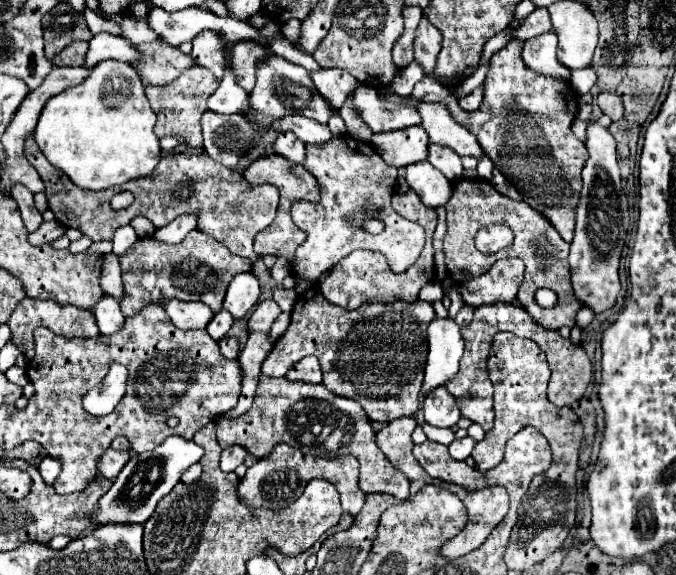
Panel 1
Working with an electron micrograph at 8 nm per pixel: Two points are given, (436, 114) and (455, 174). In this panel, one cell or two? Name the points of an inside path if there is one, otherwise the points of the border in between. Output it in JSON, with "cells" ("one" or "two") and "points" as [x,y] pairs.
{"cells":"two","points":[[430,143],[438,143],[449,146],[450,148],[452,148],[454,152],[456,152],[456,154],[459,154],[461,157]]}

